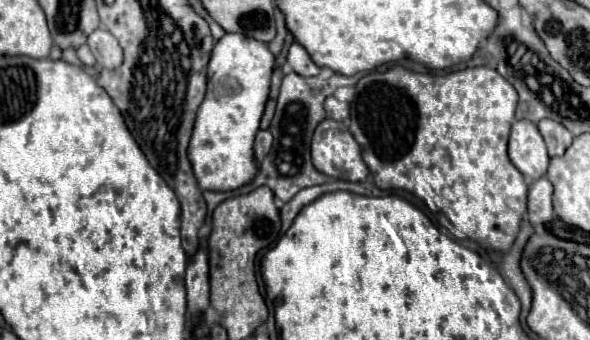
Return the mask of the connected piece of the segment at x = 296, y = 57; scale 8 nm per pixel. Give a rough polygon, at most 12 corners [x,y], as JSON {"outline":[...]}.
{"outline":[[297,42],[289,46],[287,64],[301,76],[317,76],[321,68]]}

